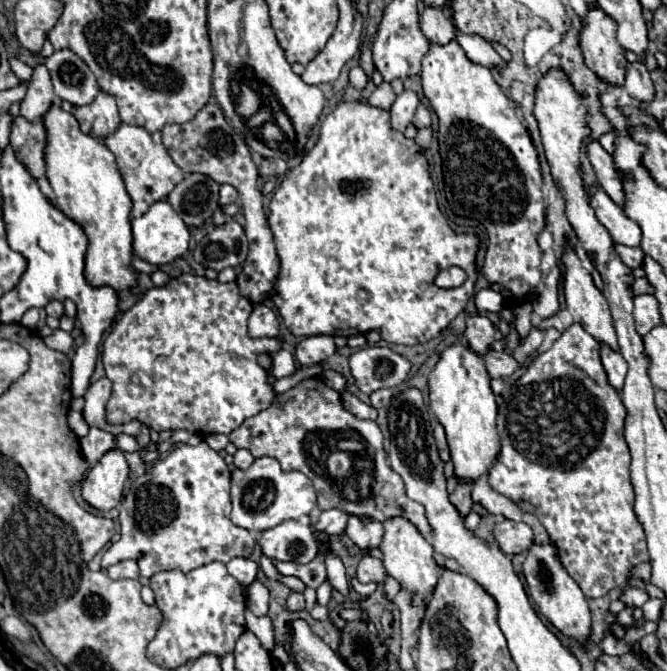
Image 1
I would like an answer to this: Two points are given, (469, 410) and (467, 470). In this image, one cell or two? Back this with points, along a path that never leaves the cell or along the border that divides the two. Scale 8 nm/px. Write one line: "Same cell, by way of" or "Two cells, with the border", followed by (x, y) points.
Same cell, by way of (469, 468)

